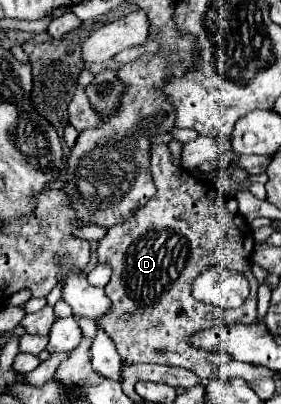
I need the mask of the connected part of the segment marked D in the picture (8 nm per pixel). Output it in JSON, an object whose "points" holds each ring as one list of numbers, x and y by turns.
{"points":[[153,145,151,147,151,173,153,181,157,187,155,197,143,205,143,209,137,209,123,225,115,225,107,231,105,239,97,247,99,261,111,263,113,275,109,283,105,285,105,293,113,303,113,311,101,319,101,329,115,341,117,353,121,359,129,363,161,363,161,365,175,365,175,367,185,367,199,375,201,379,210,379,217,367,223,363,231,362,233,359,226,353,207,352,195,349,187,337,191,333,197,333,199,329,209,329,215,325,233,325,233,323,255,323,257,321,257,281,251,275,249,269,239,269,251,285,251,295,247,301,237,307,237,309,219,309,213,305,203,305,191,297,191,281,199,277,199,273,207,271,205,259,219,259,225,261,227,257,233,261,243,259,249,261,255,241,253,241,253,231,247,225,247,221,237,215,229,213,225,207,225,197,215,189,213,183,207,183,205,179,189,173,181,166,171,163,169,149,167,145]]}

